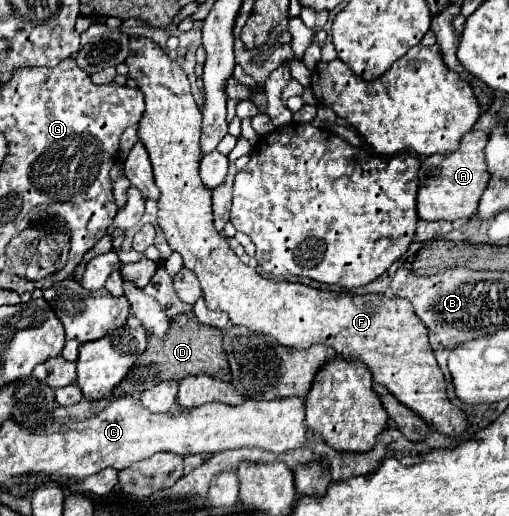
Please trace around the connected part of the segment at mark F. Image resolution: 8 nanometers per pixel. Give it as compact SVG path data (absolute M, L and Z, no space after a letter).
M129 36L129 42L131 42L129 56L125 60L125 64L129 66L129 78L133 78L139 90L145 94L145 112L139 120L137 134L149 152L153 174L155 174L155 184L161 190L161 196L157 200L157 206L159 206L157 220L167 236L169 246L175 252L179 252L183 256L183 264L197 274L207 306L213 310L227 312L233 324L247 326L253 332L273 336L279 344L285 344L293 350L305 350L305 348L311 348L313 344L323 344L323 346L331 346L333 350L337 350L337 354L345 360L363 362L371 370L373 382L385 386L393 396L397 396L401 404L417 412L417 416L421 416L439 434L447 438L461 438L469 426L467 414L447 398L447 384L443 380L443 374L431 350L427 328L425 324L421 324L421 318L413 312L413 304L409 304L409 300L395 298L395 296L387 298L385 294L367 294L367 296L351 294L349 296L347 292L315 290L299 282L285 282L285 280L275 282L275 280L263 278L251 266L241 264L239 256L235 256L227 240L219 236L219 232L215 230L213 216L211 216L211 192L203 188L201 178L197 176L197 168L201 160L201 148L199 148L201 110L197 108L191 96L187 74L151 38Z

